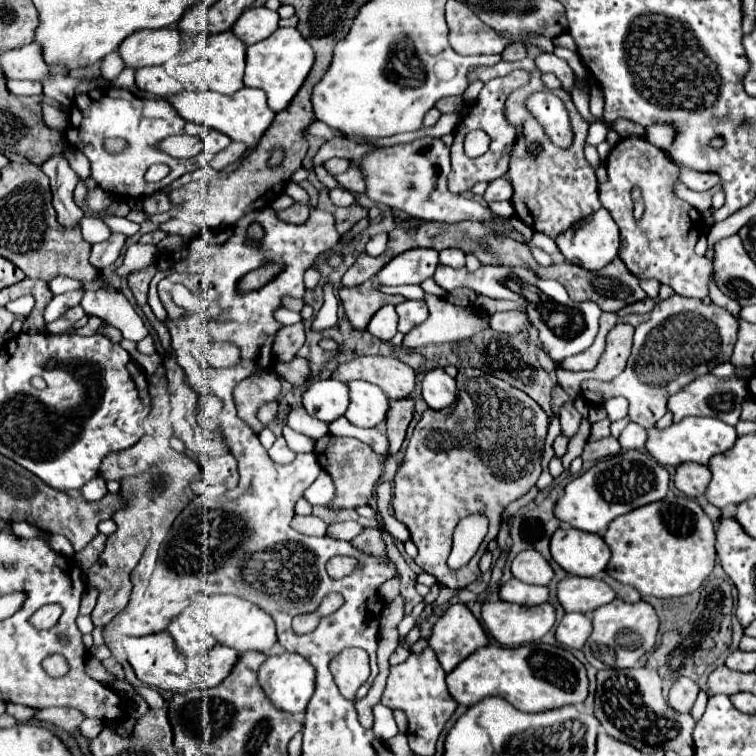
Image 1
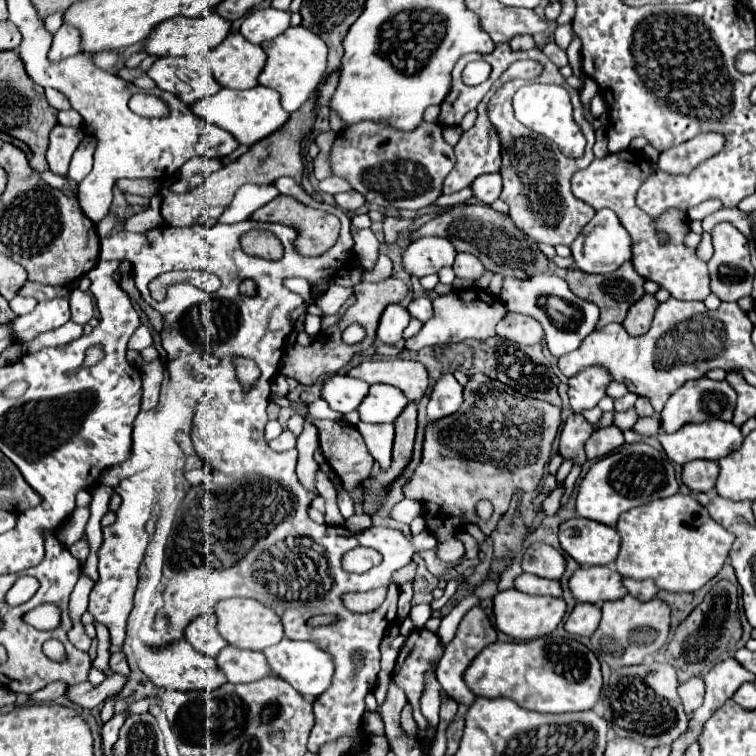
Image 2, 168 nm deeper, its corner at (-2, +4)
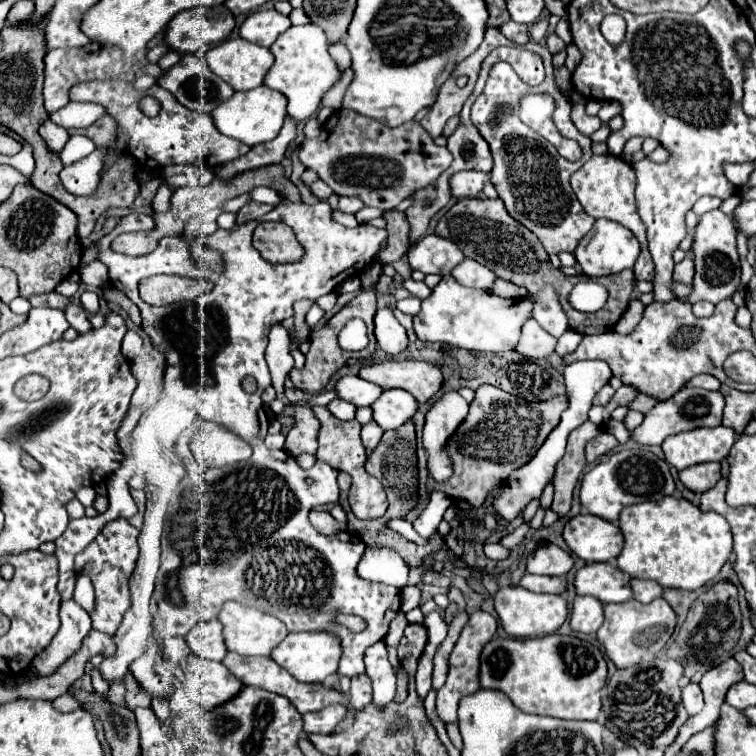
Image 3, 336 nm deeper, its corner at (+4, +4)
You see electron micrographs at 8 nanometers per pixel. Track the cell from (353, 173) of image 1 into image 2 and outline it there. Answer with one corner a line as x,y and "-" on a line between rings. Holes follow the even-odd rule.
328,177
324,181
320,181
320,191
324,193
330,193
330,195
336,195
336,193
342,193
342,191
348,191
348,183
340,177

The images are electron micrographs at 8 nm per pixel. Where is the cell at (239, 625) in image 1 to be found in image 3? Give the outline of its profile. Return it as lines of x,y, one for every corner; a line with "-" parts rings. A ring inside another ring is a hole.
226,601
218,619
224,625
222,635
224,635
226,649
236,651
238,655
270,655
270,651
288,635
288,629
280,619
256,607
246,607
238,601

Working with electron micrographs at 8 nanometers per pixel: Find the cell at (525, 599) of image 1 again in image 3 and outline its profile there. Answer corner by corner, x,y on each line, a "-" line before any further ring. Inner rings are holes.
526,573
520,581
520,587
532,591
532,593
564,593
566,581
562,577
540,577

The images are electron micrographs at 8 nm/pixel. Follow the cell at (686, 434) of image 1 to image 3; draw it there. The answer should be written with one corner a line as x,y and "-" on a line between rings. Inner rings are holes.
698,427
680,435
670,435
662,443
664,457
678,471
706,461
722,461
736,441
730,427

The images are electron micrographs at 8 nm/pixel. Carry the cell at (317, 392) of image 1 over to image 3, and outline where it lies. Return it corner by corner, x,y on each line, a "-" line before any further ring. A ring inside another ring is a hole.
356,375
340,377
334,389
336,389
340,399
344,399
348,403
354,403
356,407
372,405
380,397
380,391
382,391
378,385
374,385
370,381
364,381

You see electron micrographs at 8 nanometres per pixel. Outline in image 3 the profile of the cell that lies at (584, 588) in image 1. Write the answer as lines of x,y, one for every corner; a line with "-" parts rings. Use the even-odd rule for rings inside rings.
590,563
578,569
574,577
576,595
592,595
606,603
624,603
632,599
630,575
612,563

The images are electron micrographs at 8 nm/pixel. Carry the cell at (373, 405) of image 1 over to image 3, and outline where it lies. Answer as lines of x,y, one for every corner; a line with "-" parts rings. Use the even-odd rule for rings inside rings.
386,389
382,391
380,399
376,399
370,409
372,409
372,419
382,427
382,429
396,429
412,415
416,413
418,401
406,393
404,389

